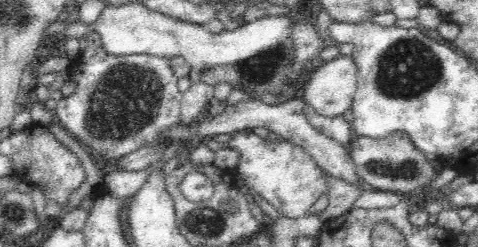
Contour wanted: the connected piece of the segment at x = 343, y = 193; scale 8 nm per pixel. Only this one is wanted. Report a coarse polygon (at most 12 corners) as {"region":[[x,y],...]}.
{"region":[[324,171],[329,204],[320,214],[326,223],[346,210],[365,187],[350,185]]}

